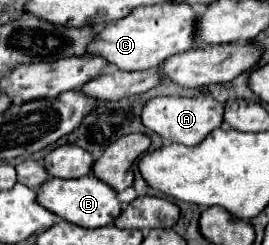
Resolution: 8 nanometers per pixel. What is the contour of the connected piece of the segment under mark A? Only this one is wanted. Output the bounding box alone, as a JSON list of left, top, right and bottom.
[140,97,224,145]

